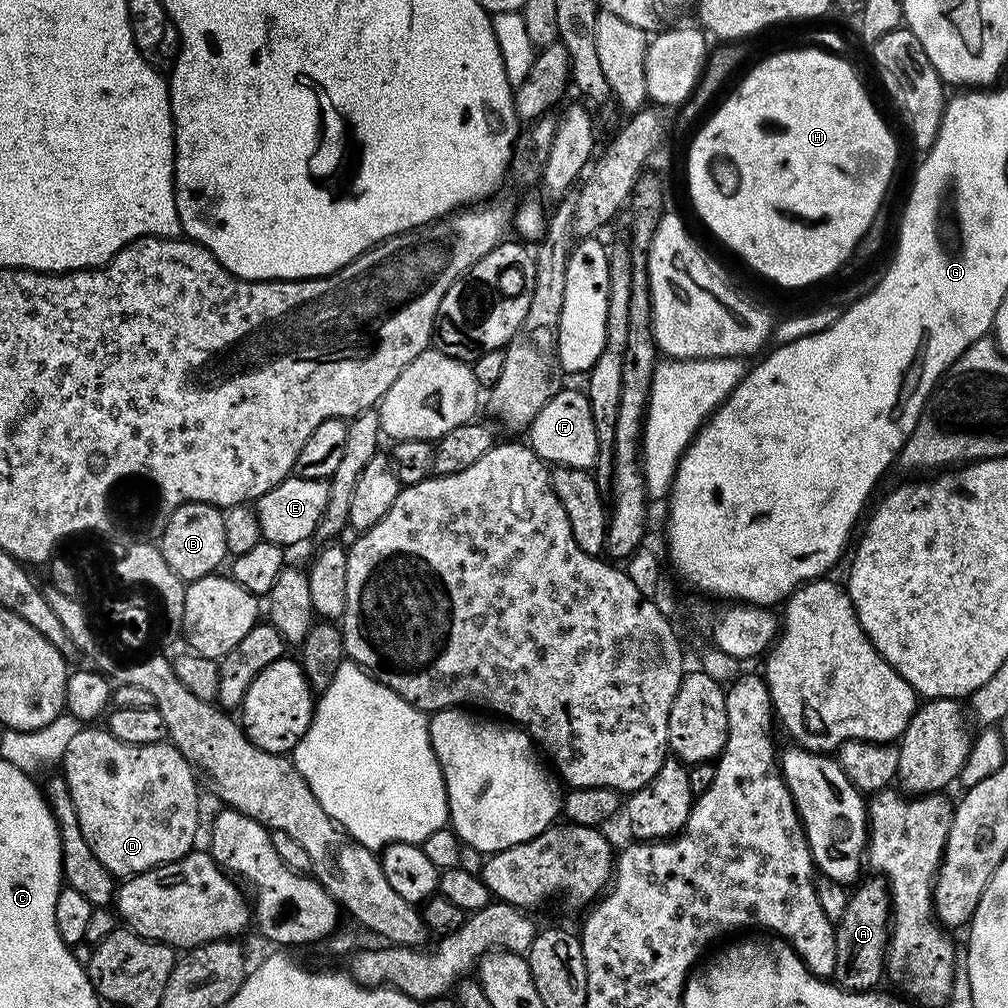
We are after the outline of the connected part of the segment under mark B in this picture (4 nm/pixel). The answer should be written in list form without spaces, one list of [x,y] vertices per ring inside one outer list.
[[[190,502],[178,508],[169,519],[158,541],[161,554],[170,562],[170,568],[177,572],[186,582],[200,580],[213,575],[224,559],[229,559],[226,530],[229,521],[224,520],[225,513],[213,504]]]

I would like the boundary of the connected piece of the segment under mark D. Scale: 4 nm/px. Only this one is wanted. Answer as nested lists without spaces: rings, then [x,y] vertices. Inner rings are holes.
[[[84,726],[78,734],[74,734],[74,738],[70,742],[70,746],[66,746],[66,754],[62,761],[62,775],[70,790],[70,798],[74,802],[74,810],[78,814],[78,822],[82,826],[82,834],[86,838],[86,842],[90,842],[90,850],[94,850],[94,854],[98,858],[101,866],[112,873],[116,878],[127,878],[142,874],[154,867],[160,867],[163,864],[172,863],[175,860],[183,858],[188,852],[193,851],[197,847],[196,831],[200,828],[200,816],[196,812],[172,812],[172,800],[184,804],[188,800],[188,796],[192,800],[196,800],[200,796],[200,788],[196,784],[192,784],[188,788],[188,783],[195,776],[198,776],[197,769],[182,755],[176,748],[175,744],[165,742],[163,744],[147,744],[146,746],[134,746],[122,742],[118,738],[114,738],[100,726]]]

